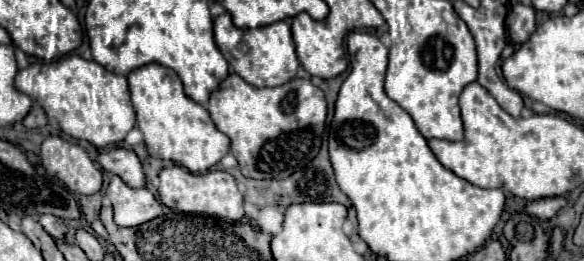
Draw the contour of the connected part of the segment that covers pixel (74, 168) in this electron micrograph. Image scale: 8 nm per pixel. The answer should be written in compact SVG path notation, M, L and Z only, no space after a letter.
M50 135L42 143L42 165L58 177L70 191L80 195L92 195L102 189L102 171L88 157L88 153L72 141L58 135Z

